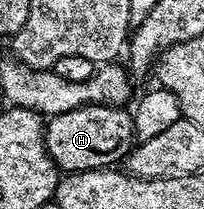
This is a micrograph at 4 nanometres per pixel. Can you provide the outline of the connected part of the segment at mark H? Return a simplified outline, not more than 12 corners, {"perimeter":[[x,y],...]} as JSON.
{"perimeter":[[83,104],[46,122],[62,172],[114,166],[134,146],[134,116]]}

